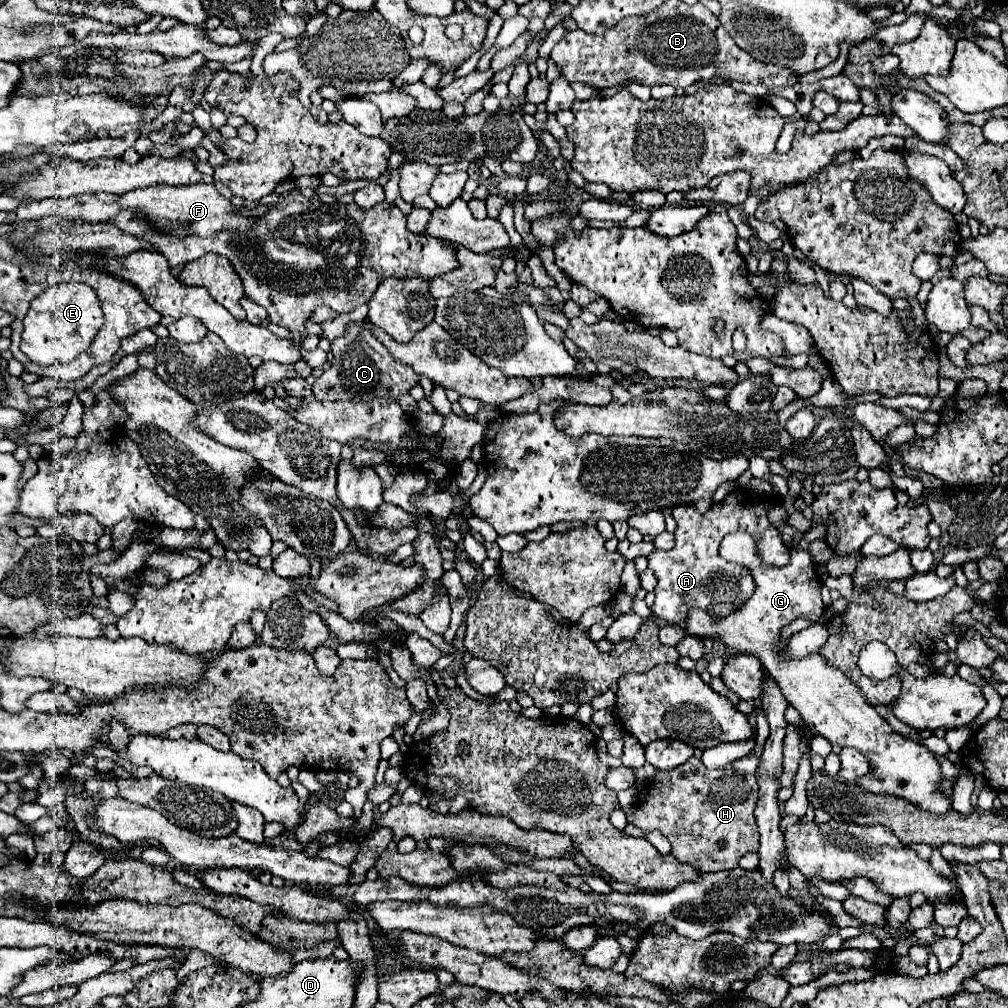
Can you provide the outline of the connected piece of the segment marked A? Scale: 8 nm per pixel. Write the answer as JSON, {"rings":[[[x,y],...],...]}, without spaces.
{"rings":[[[735,495],[729,497],[725,503],[727,505],[721,507],[721,511],[709,511],[705,515],[697,513],[693,507],[681,507],[681,505],[673,507],[673,517],[677,521],[675,547],[671,551],[653,551],[647,557],[649,569],[657,577],[657,585],[655,585],[657,599],[651,607],[655,617],[667,623],[681,623],[685,621],[687,613],[693,607],[703,609],[713,617],[727,617],[745,605],[745,601],[755,591],[753,577],[749,577],[747,569],[723,561],[717,551],[721,539],[731,531],[749,531],[757,541],[759,555],[767,563],[779,567],[789,563],[791,551],[783,543],[779,531],[767,519],[767,509],[771,509],[775,503],[757,503],[753,505],[751,511],[747,509],[747,505],[741,505],[741,499]]]}

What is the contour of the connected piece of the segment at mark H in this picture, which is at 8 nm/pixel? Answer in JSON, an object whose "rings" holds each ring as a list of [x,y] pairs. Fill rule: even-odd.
{"rings":[[[747,755],[743,759],[733,761],[725,769],[707,769],[697,757],[687,759],[683,765],[679,765],[673,771],[657,771],[655,779],[647,785],[647,797],[641,803],[633,805],[633,813],[627,815],[627,821],[641,827],[643,831],[661,831],[669,843],[671,843],[671,855],[681,861],[689,863],[703,873],[715,873],[715,871],[727,871],[735,869],[737,861],[751,851],[759,849],[759,831],[755,823],[755,803],[749,803],[751,799],[757,799],[757,763],[759,757]]]}

